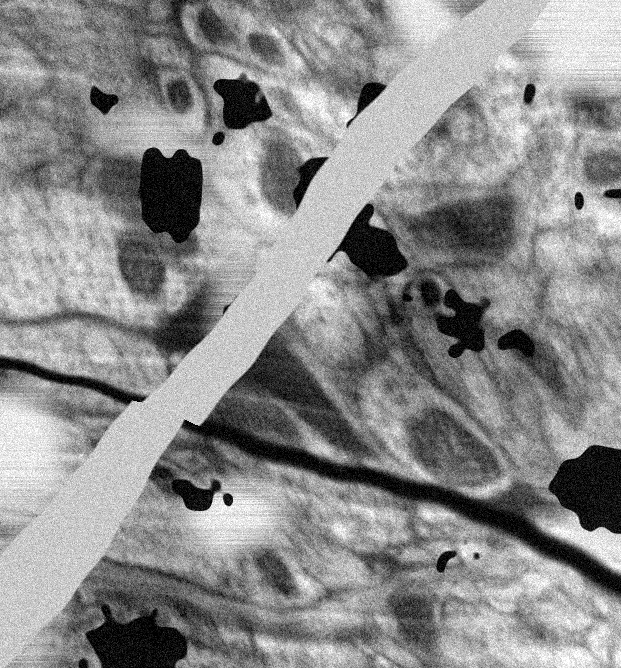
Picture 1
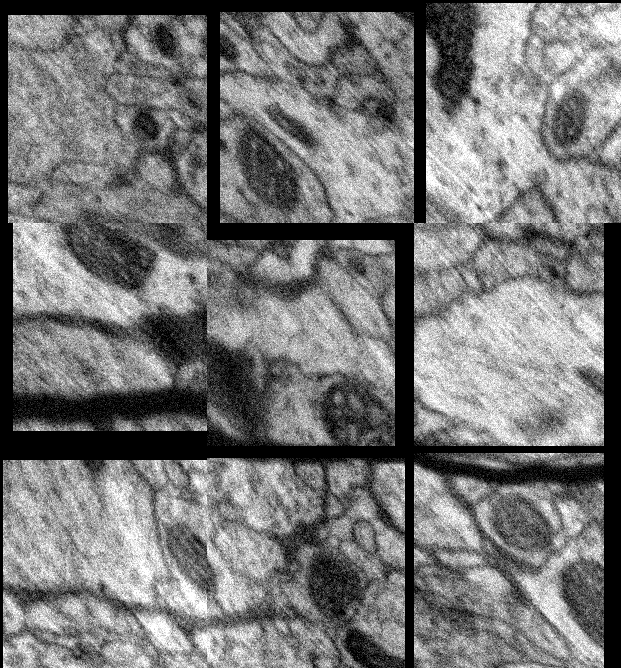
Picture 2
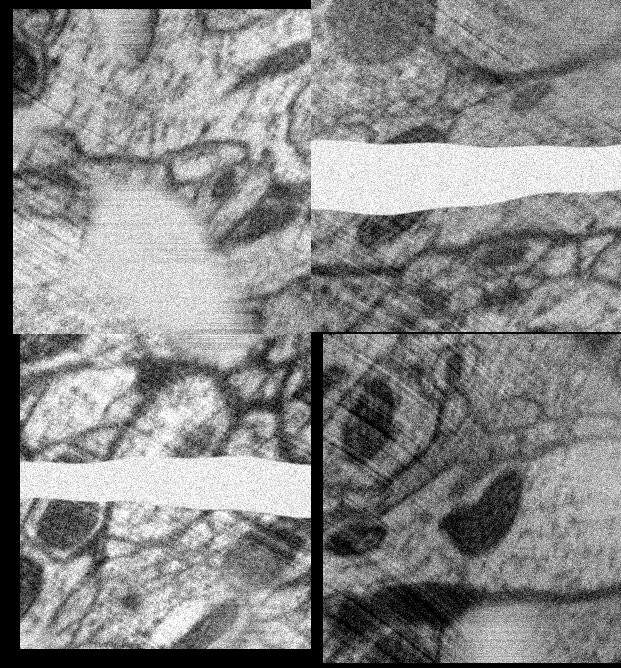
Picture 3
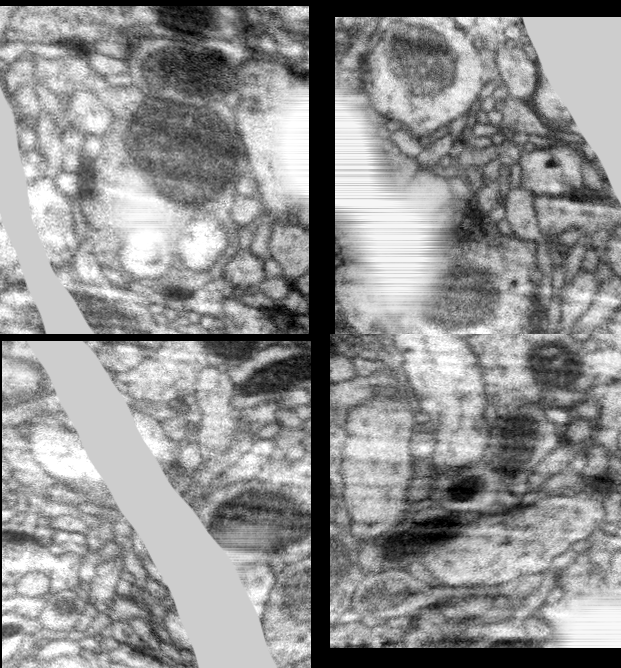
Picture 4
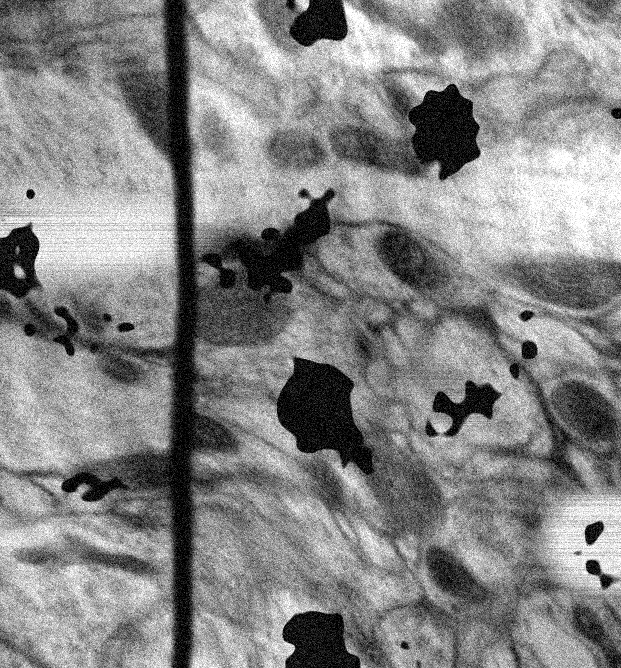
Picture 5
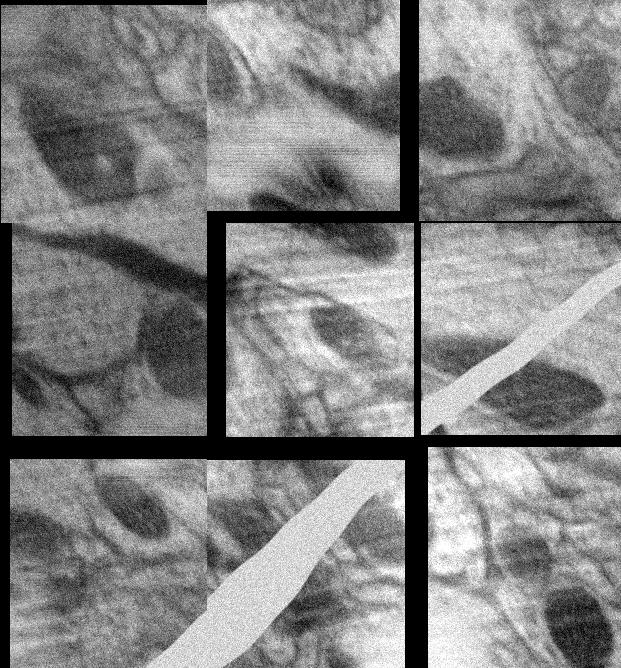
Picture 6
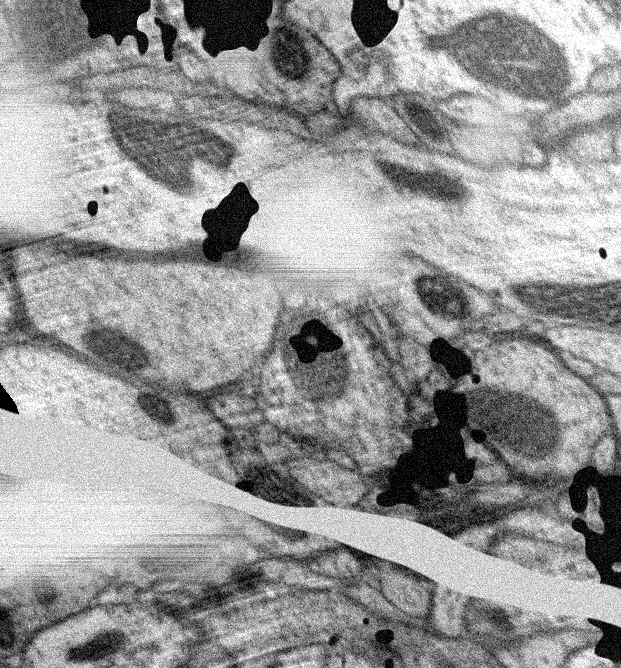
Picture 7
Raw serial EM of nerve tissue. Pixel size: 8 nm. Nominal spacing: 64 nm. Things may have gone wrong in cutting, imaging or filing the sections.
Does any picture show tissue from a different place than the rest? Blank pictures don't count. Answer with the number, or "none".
4

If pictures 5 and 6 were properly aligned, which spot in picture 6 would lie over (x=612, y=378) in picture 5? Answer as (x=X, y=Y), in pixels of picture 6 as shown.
(x=560, y=527)

